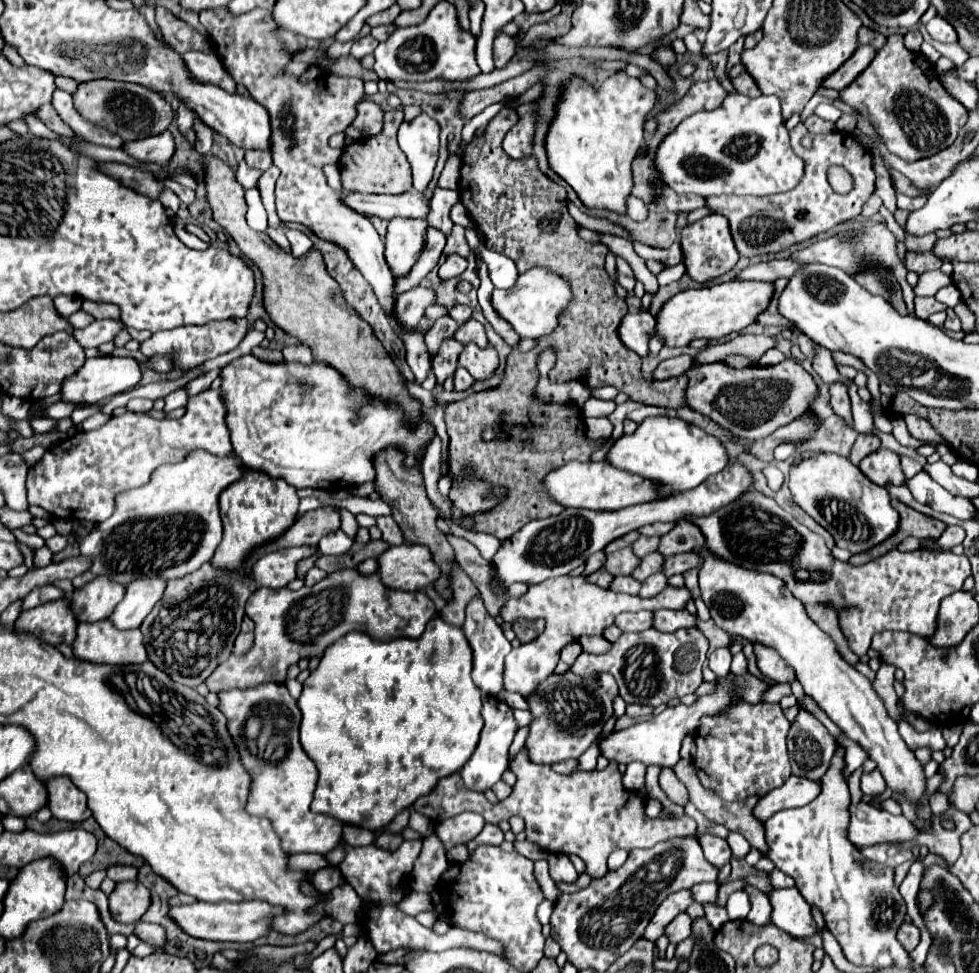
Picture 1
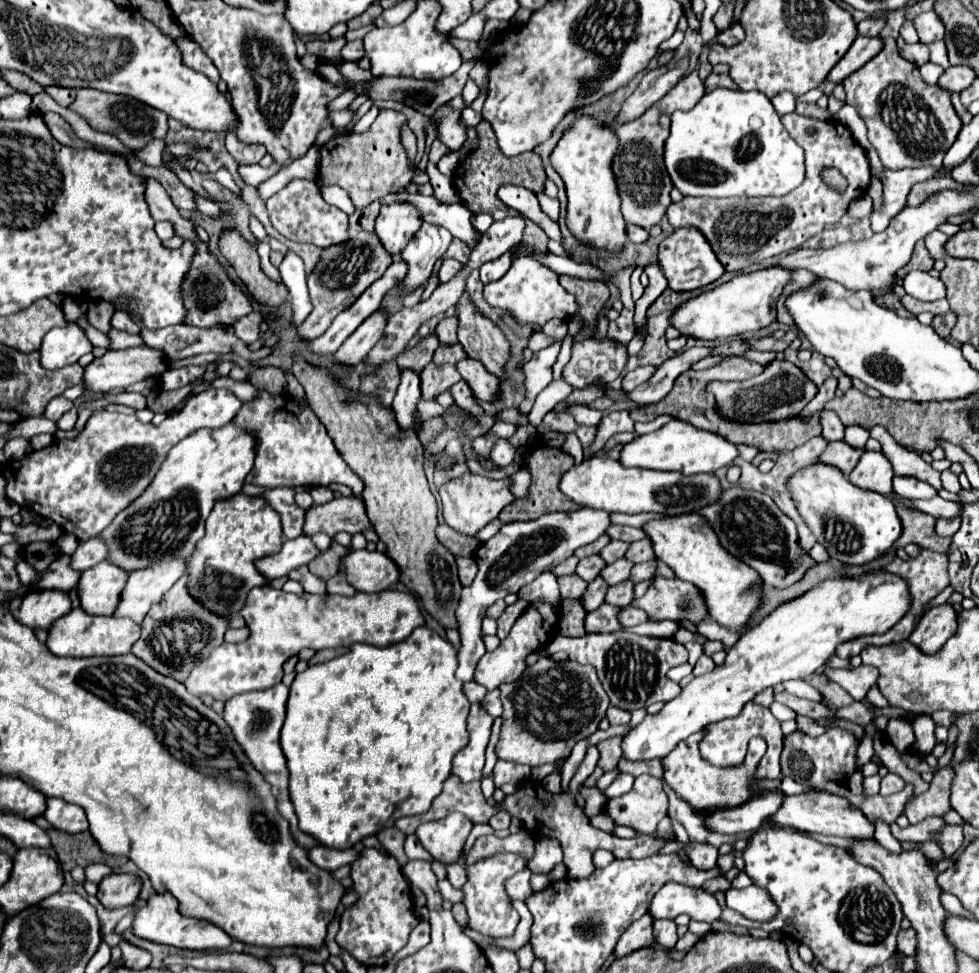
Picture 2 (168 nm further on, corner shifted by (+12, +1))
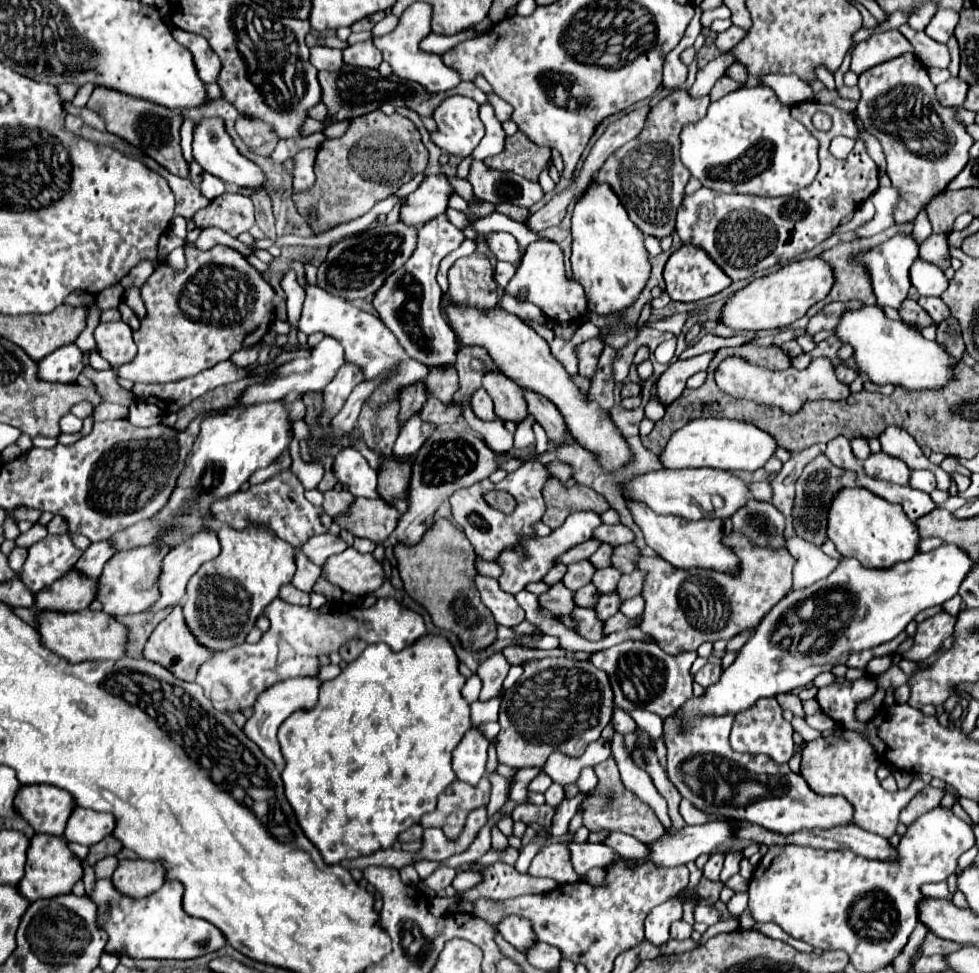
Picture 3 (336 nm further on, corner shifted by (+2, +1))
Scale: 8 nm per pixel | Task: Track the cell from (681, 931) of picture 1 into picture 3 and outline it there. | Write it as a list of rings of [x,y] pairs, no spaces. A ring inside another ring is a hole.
[[[676,921],[672,923],[672,929],[670,929],[670,935],[672,939],[690,939],[690,933],[692,933],[692,925],[688,925],[686,921]]]

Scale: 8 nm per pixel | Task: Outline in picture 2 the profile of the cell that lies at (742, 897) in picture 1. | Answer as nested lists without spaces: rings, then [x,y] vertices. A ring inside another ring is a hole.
[[[746,887],[746,889],[730,889],[726,891],[726,905],[748,919],[768,921],[776,917],[776,903],[772,903],[768,891],[762,887]]]

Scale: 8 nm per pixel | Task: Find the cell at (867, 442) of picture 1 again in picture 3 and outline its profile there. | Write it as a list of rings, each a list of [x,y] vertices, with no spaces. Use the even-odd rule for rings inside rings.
[[[818,455],[814,461],[810,461],[804,467],[804,473],[796,481],[796,497],[794,497],[794,531],[798,537],[812,545],[822,545],[826,541],[826,527],[828,527],[828,509],[830,509],[830,499],[840,491],[840,487],[854,487],[854,473],[842,471],[834,467],[826,455]]]

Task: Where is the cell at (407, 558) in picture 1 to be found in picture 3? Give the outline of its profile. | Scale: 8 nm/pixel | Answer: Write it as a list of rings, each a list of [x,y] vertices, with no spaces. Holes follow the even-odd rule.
[[[348,547],[346,551],[326,559],[322,565],[322,577],[342,591],[362,597],[384,583],[384,569],[372,555],[364,555],[354,547]]]

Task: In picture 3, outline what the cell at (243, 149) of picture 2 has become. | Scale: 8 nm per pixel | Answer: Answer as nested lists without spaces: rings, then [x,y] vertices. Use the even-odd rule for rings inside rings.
[[[240,115],[236,121],[236,129],[244,143],[258,155],[268,157],[276,145],[278,145],[278,135],[266,127],[266,123],[258,123],[258,119],[246,119],[246,115]]]

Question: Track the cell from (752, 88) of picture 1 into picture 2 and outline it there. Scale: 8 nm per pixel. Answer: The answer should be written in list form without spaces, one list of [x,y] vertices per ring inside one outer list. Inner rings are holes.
[[[710,73],[706,79],[706,91],[718,89],[718,87],[726,87],[726,89],[736,89],[736,83],[730,79],[730,75],[716,75]]]

